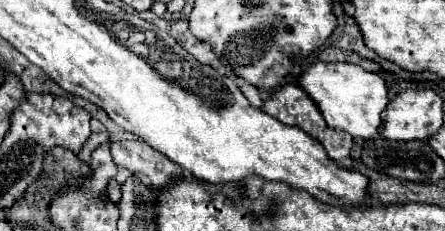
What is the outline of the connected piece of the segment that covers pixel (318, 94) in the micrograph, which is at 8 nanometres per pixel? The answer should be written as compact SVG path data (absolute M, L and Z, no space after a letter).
M314 62L302 76L300 86L312 94L322 110L324 120L334 130L344 130L354 138L370 140L380 136L382 112L386 110L390 98L384 78L378 72L368 72L362 66L350 62Z

